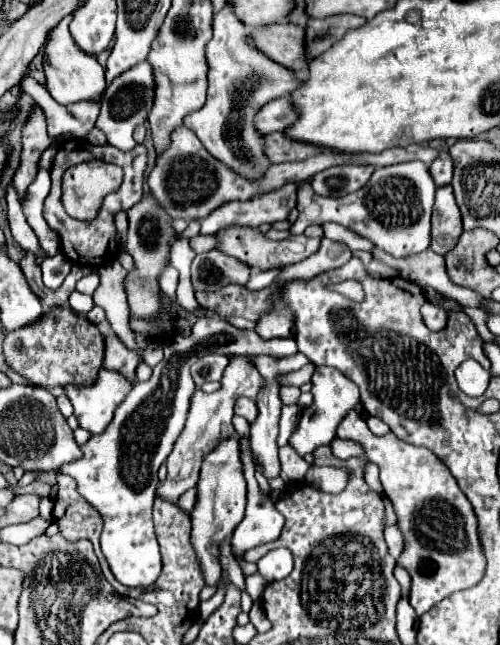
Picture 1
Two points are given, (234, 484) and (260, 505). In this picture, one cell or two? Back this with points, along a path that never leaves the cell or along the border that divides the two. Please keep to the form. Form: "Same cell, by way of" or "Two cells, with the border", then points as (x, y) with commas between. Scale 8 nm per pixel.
Two cells, with the border (230, 539), (238, 524), (241, 524), (244, 519), (247, 504), (247, 483), (243, 474), (240, 438)

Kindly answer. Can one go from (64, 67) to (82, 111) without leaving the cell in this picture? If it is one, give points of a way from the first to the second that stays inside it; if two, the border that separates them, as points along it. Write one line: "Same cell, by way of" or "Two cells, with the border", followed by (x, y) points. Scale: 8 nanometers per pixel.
Two cells, with the border (45, 86), (50, 96), (56, 102), (63, 105), (102, 98)

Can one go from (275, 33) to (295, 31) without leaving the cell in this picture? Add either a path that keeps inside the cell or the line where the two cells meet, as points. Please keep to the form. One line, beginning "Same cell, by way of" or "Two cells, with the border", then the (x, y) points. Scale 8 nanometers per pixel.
Same cell, by way of (285, 30)

